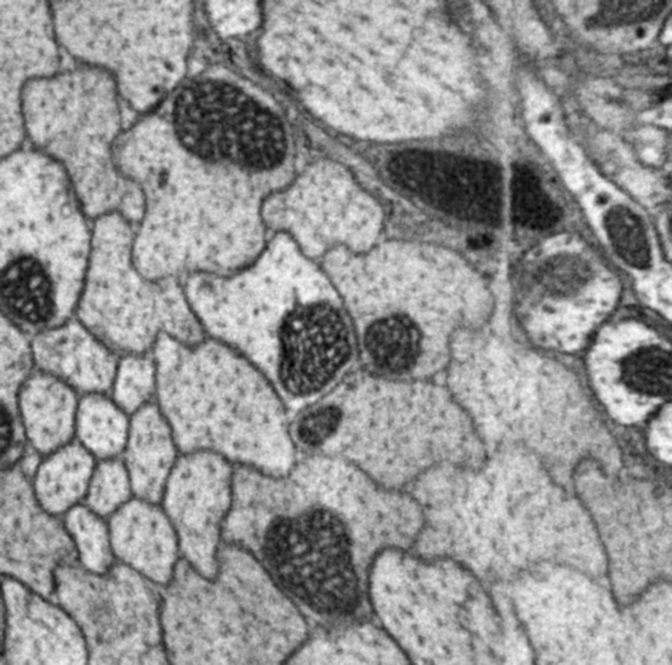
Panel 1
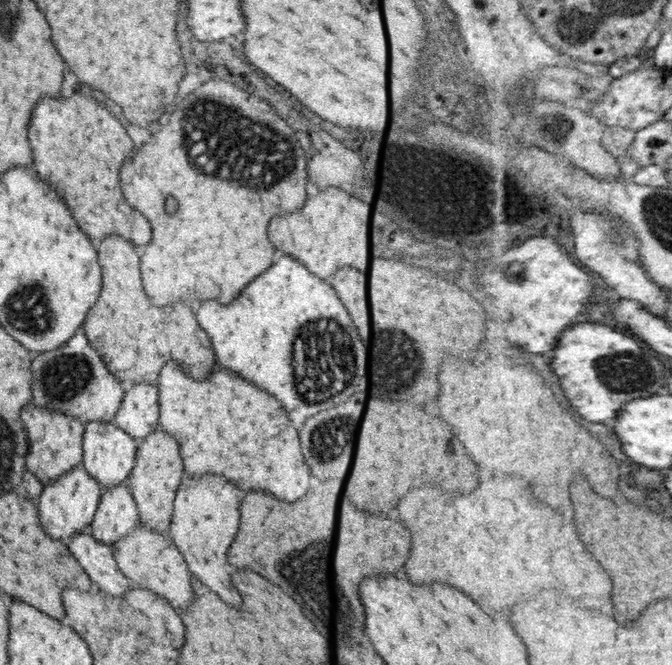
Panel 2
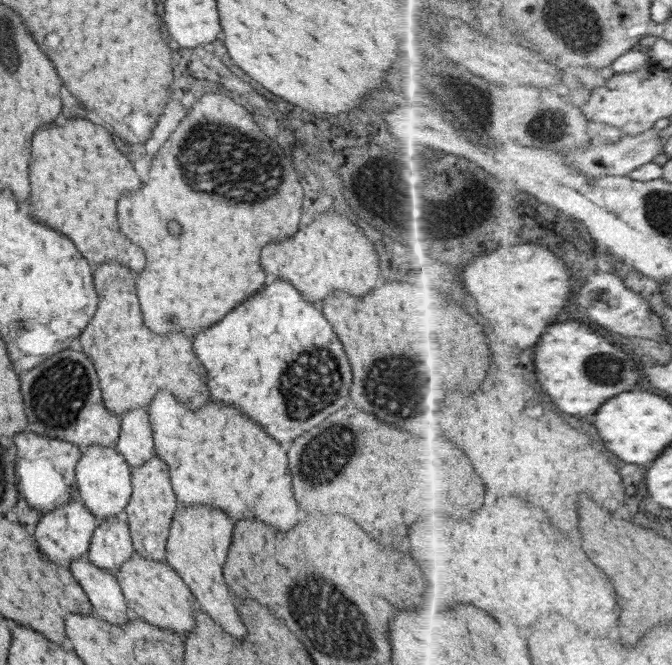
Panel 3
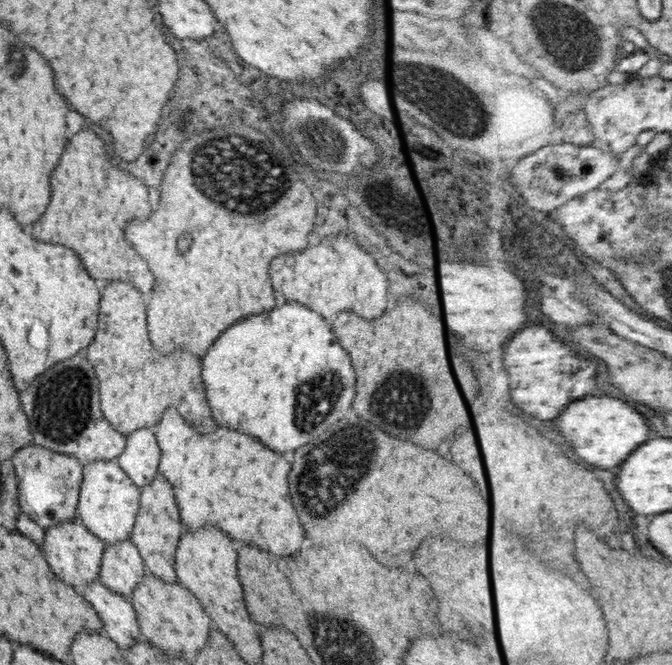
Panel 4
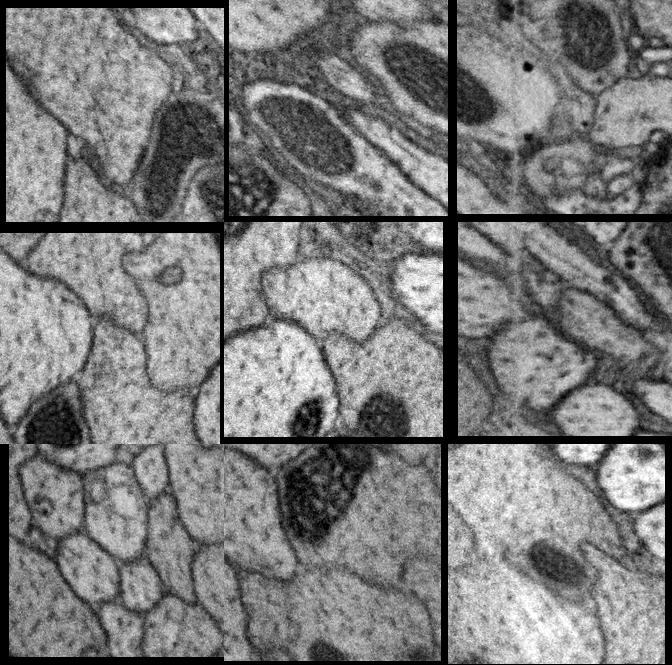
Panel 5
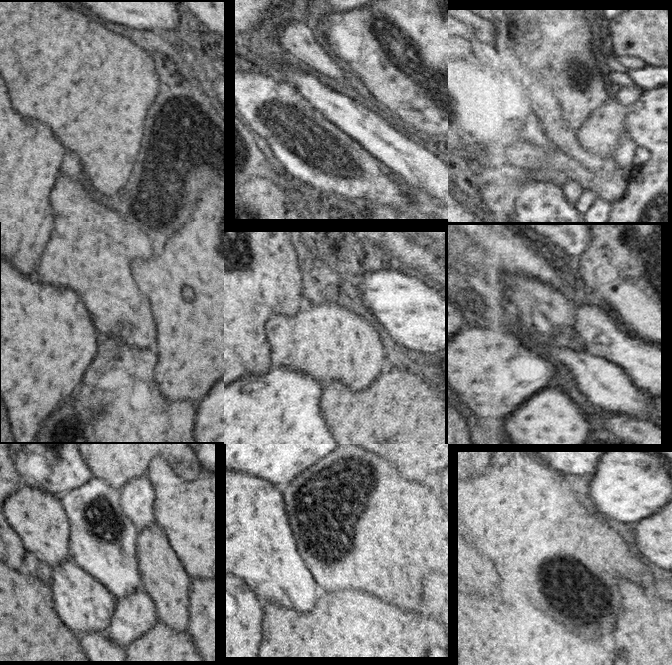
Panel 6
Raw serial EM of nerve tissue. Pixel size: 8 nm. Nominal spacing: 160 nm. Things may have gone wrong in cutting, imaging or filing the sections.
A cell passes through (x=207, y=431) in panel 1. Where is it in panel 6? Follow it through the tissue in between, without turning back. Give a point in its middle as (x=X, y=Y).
(x=230, y=522)

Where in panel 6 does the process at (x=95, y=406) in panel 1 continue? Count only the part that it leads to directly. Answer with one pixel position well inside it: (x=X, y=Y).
(x=103, y=540)

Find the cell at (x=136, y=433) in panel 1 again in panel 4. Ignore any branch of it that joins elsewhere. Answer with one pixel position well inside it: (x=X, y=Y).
(x=156, y=529)

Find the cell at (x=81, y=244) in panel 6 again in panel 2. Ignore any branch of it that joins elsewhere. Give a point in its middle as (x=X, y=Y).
(x=78, y=145)

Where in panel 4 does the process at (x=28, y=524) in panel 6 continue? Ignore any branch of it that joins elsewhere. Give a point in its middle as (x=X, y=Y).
(x=49, y=483)

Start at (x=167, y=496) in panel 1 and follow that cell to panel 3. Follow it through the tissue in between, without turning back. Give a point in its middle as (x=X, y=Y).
(x=199, y=539)

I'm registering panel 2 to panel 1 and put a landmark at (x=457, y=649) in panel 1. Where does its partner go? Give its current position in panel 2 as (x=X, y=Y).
(x=446, y=648)

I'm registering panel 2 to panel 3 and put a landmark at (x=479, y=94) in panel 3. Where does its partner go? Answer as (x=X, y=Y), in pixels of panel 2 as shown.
(x=470, y=97)

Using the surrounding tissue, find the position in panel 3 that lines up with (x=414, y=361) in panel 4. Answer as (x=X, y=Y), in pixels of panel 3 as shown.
(x=405, y=366)

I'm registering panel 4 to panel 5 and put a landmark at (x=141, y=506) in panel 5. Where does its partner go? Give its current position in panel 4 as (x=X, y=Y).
(x=136, y=514)

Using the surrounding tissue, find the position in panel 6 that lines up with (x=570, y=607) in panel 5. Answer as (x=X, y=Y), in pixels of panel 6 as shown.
(x=588, y=616)

